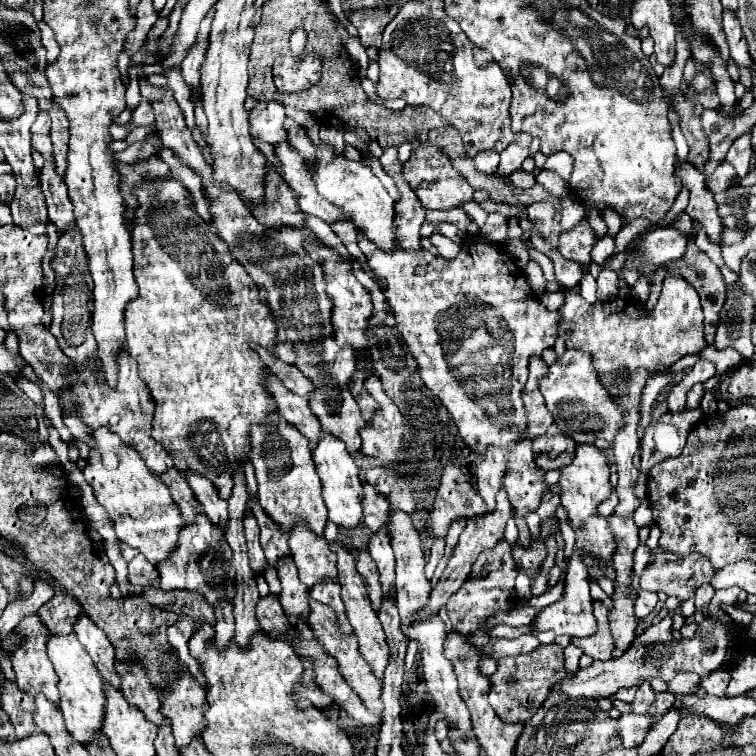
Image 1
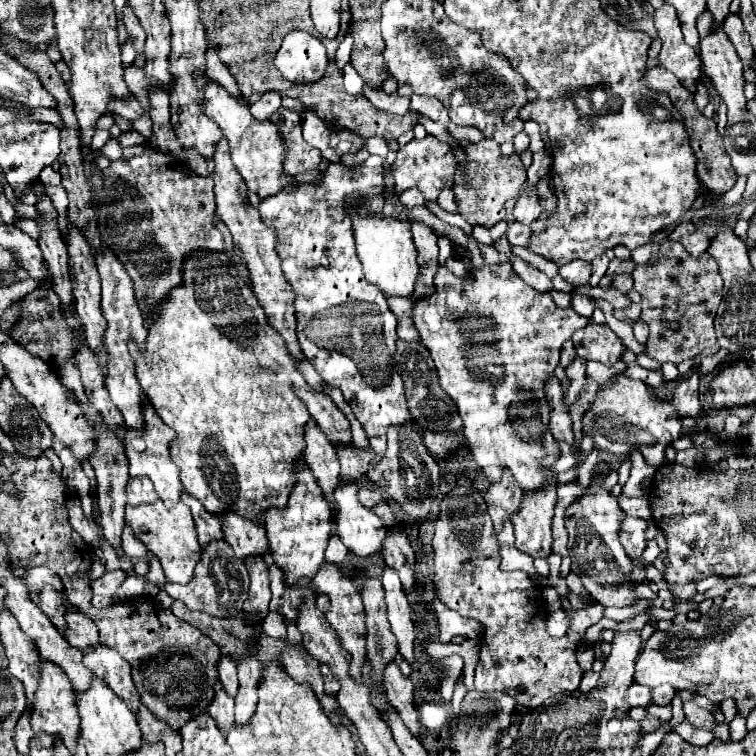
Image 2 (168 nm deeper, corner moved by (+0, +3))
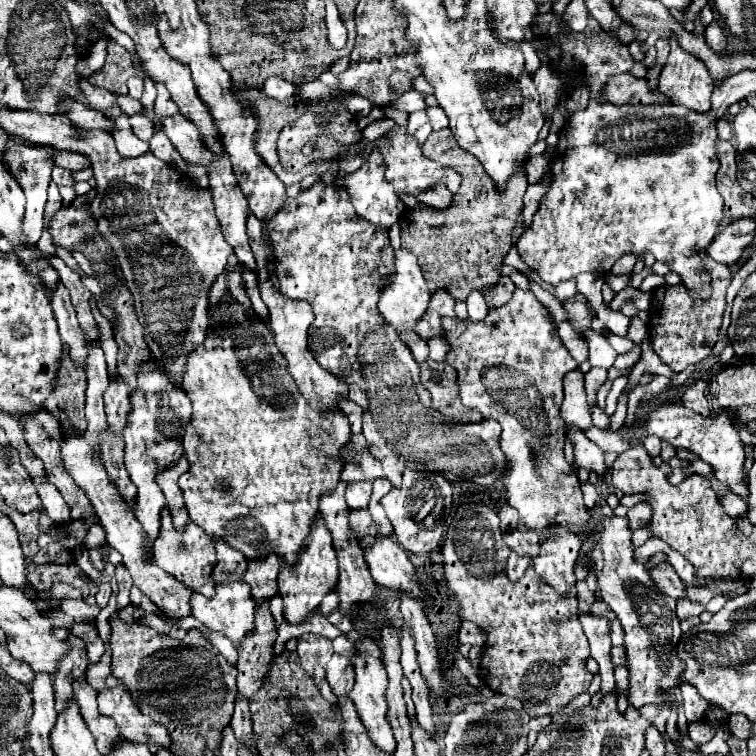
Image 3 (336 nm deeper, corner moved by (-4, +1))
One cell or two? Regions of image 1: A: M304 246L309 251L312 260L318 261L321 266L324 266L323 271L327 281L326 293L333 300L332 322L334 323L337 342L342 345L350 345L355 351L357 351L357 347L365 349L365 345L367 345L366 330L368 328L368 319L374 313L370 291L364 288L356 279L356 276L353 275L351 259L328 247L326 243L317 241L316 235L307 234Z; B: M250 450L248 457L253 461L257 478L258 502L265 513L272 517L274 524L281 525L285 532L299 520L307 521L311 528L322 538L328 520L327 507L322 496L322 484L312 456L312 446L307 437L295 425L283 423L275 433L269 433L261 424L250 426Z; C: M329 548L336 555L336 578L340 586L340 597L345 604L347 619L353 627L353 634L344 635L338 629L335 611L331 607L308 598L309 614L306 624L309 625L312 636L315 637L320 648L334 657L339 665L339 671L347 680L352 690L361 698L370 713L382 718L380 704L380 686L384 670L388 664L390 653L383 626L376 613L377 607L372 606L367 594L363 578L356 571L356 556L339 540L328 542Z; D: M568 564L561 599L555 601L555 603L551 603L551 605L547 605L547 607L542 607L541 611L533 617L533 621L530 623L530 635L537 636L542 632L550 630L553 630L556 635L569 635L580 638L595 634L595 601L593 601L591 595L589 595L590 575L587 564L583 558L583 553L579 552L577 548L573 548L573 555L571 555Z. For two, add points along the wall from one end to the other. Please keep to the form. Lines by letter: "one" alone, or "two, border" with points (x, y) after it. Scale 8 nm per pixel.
A: one
B: one
C: two, border (354, 633), (358, 652), (366, 660), (370, 670), (380, 681)
D: one

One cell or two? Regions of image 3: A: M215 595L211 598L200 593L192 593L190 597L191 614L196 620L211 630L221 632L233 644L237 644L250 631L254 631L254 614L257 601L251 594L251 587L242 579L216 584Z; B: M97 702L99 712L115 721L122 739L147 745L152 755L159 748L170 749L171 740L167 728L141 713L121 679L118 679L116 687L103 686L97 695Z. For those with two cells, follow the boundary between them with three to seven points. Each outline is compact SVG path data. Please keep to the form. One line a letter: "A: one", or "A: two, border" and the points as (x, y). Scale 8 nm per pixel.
A: one
B: one

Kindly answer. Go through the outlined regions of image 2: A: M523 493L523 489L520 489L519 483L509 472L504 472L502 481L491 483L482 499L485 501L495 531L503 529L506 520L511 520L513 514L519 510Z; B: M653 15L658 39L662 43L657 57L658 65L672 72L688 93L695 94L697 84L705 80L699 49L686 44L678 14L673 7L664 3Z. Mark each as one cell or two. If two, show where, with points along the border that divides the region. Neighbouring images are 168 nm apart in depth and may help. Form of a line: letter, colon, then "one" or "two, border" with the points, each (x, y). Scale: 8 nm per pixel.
A: one
B: one

